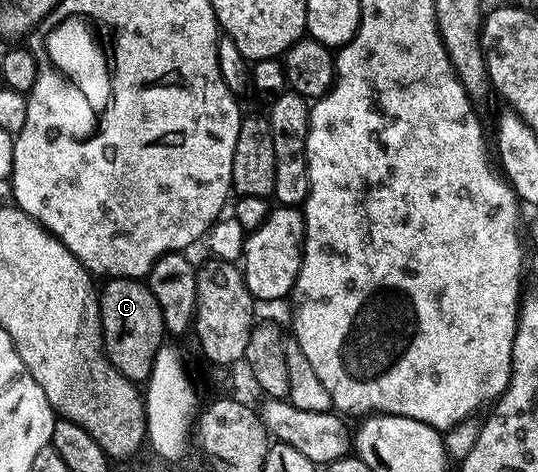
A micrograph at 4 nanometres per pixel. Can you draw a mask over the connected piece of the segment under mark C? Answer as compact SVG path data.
M110 278L105 281L106 285L101 285L98 293L98 309L100 310L100 322L102 323L102 345L106 347L106 356L124 374L124 378L135 382L146 382L152 374L152 366L156 360L157 351L164 344L167 335L164 326L164 318L160 314L160 302L152 294L149 283L142 280L119 280Z

